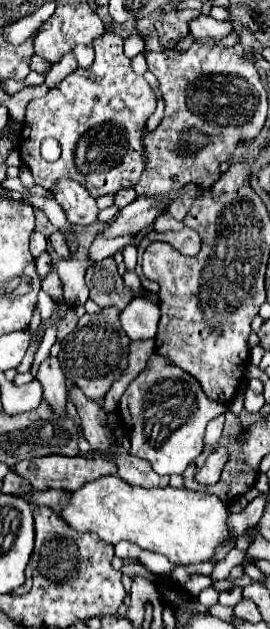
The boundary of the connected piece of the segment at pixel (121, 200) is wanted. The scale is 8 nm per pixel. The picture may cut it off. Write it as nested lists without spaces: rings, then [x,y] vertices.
[[[121,188],[117,194],[115,194],[115,206],[121,210],[121,208],[125,208],[127,204],[131,204],[133,200],[137,198],[137,192],[133,190],[133,188]]]

